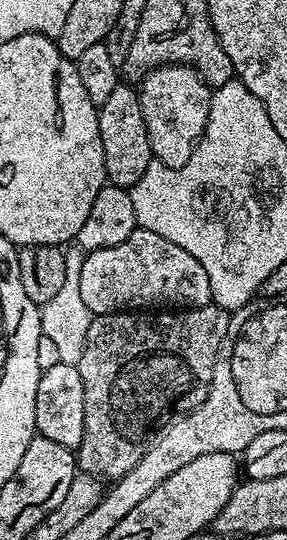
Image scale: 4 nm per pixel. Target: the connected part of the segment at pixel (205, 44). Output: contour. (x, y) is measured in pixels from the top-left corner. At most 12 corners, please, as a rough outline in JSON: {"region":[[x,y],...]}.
{"region":[[141,17],[121,68],[196,68],[212,89],[235,77],[209,17]]}

